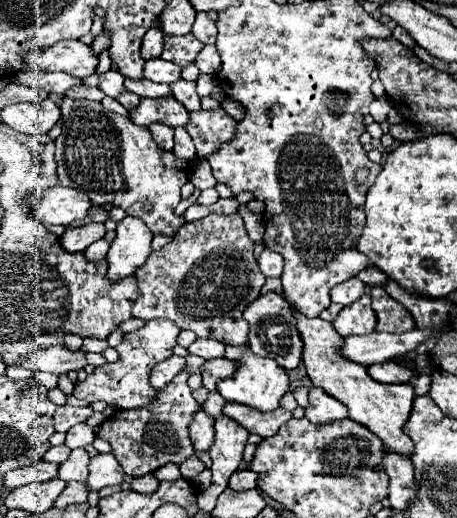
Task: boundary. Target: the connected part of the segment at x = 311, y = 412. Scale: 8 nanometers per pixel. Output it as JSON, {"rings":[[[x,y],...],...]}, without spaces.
{"rings":[[[316,386],[310,388],[310,406],[306,408],[306,418],[310,422],[324,424],[338,418],[346,418],[346,416],[348,416],[346,406],[342,406],[336,398],[332,398],[330,394],[324,394],[324,390]]]}

